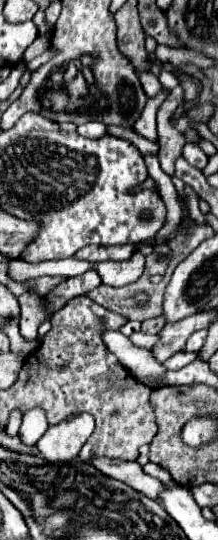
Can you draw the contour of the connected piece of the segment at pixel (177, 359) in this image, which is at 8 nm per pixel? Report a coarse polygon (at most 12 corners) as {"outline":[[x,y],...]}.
{"outline":[[178,351],[164,363],[168,371],[186,367],[198,351]]}

